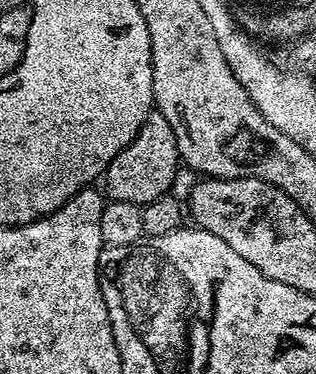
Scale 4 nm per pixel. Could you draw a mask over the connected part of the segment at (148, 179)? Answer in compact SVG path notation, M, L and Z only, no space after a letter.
M152 111L147 117L147 122L141 127L141 131L137 131L137 135L133 139L133 143L129 143L121 150L113 160L107 164L105 180L107 180L107 189L105 193L110 200L120 201L121 203L133 203L140 207L148 205L153 199L164 196L168 192L167 189L175 181L175 176L181 170L181 158L179 148L177 147L177 135L173 135L173 127L169 127L169 123L165 119L165 115L161 115L157 111Z

